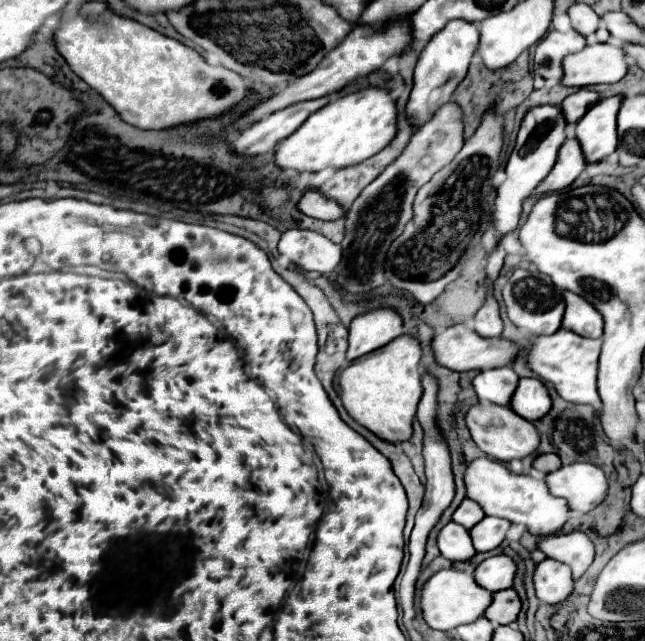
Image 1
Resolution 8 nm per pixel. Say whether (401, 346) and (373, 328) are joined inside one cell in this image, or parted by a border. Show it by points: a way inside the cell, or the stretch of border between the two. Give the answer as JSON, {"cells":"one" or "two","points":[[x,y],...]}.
{"cells":"two","points":[[347,362],[376,351],[376,349],[387,345],[396,337],[405,334]]}

